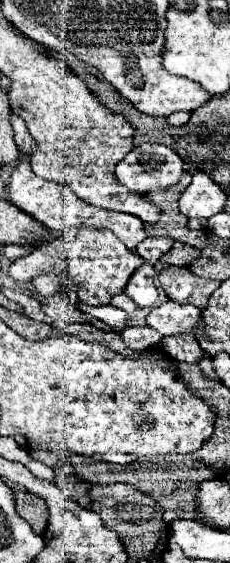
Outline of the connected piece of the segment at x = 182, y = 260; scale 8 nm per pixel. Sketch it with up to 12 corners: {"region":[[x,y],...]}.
{"region":[[183,243],[161,257],[165,265],[189,265],[197,249]]}

